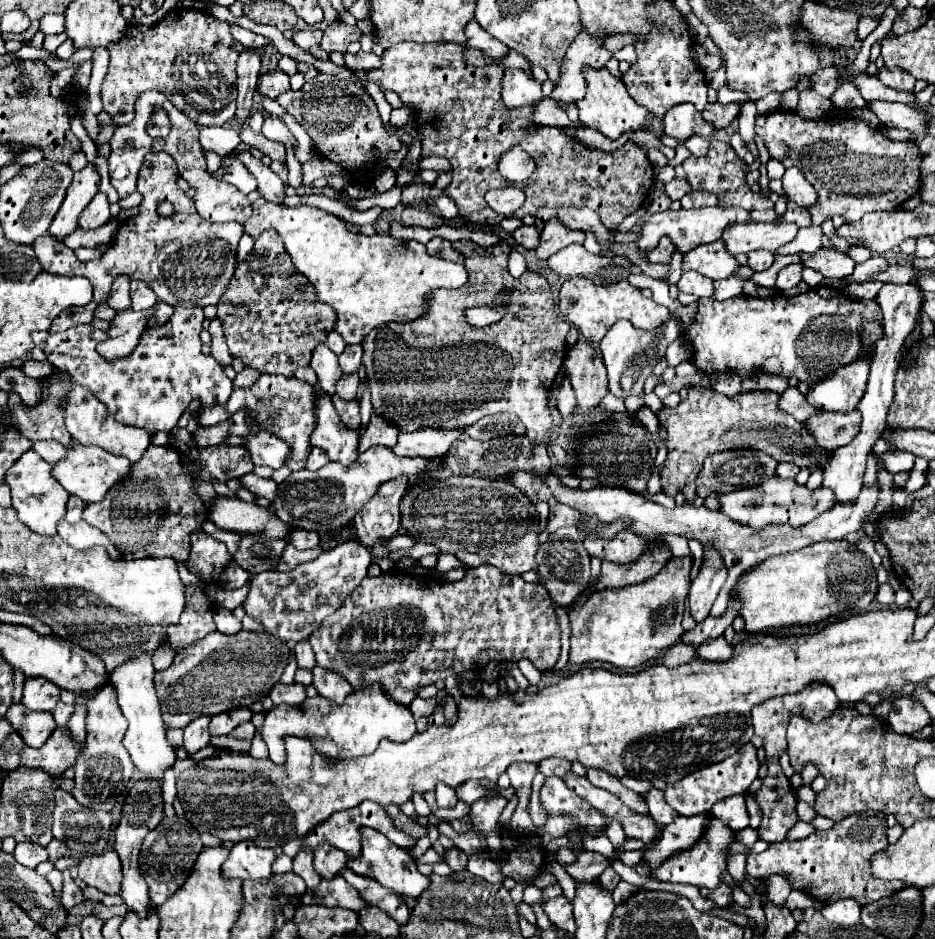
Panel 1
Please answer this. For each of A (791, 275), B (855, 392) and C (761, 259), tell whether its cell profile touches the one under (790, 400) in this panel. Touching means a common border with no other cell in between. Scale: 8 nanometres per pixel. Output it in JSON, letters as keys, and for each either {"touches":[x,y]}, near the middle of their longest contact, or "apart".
{"A":"apart","B":{"touches":[810,403]},"C":"apart"}

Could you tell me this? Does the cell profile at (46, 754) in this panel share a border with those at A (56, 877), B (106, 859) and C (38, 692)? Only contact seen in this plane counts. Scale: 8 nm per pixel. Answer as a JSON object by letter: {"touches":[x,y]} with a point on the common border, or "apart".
{"A":"apart","B":"apart","C":"apart"}

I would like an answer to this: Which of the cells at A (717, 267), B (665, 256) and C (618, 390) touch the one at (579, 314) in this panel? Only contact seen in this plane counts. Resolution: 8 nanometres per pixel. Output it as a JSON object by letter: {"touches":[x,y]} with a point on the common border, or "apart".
{"A":"apart","B":"apart","C":{"touches":[634,326]}}

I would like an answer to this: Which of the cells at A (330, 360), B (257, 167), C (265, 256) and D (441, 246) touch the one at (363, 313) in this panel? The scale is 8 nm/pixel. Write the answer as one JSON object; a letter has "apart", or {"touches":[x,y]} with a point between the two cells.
{"A":"apart","B":{"touches":[270,201]},"C":{"touches":[301,272]},"D":{"touches":[447,259]}}

